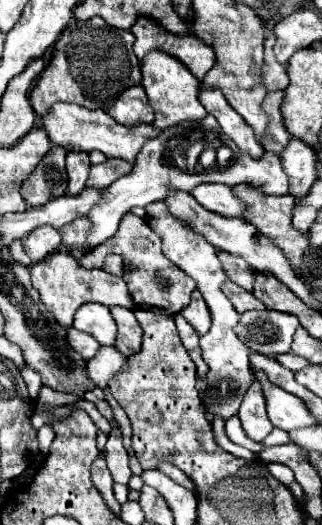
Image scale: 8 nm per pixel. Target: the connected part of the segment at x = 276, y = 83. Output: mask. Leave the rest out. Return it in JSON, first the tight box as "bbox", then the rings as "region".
{"bbox":[263,38,289,92],"region":[[[267,38],[265,40],[265,64],[263,64],[263,78],[267,84],[269,92],[277,92],[277,90],[285,90],[289,86],[289,76],[283,64],[279,64],[275,60],[273,54],[273,46],[275,46],[275,38]]]}

